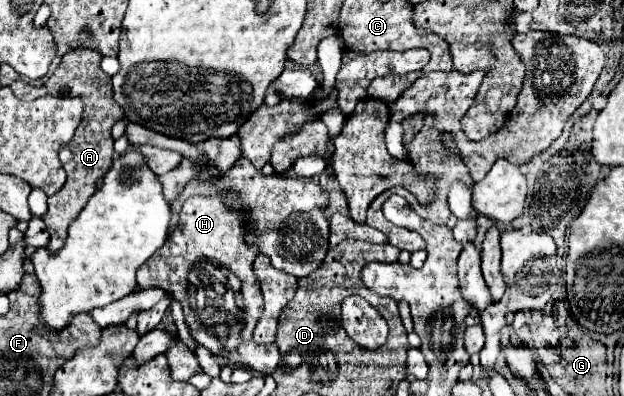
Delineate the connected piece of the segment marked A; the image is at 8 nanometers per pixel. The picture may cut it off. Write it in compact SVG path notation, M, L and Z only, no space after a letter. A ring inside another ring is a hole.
M74 49L74 51L70 51L62 57L58 69L54 71L54 75L42 87L30 87L30 85L20 81L18 89L16 89L16 93L24 93L22 101L32 101L32 99L44 97L48 93L56 93L56 91L64 91L68 95L78 95L78 97L84 99L82 123L78 125L78 131L74 135L72 143L66 145L64 149L60 149L60 161L62 161L66 175L68 175L66 183L56 195L48 197L48 211L42 217L42 221L44 221L48 233L50 233L50 241L46 245L46 249L50 253L58 253L64 247L70 223L78 217L78 213L86 205L88 197L94 193L94 187L100 183L100 179L106 175L106 171L112 165L112 157L114 157L112 143L114 143L114 139L110 137L110 129L116 121L120 121L124 117L124 111L112 99L110 75L106 75L102 71L100 59L102 59L102 55L98 51Z

